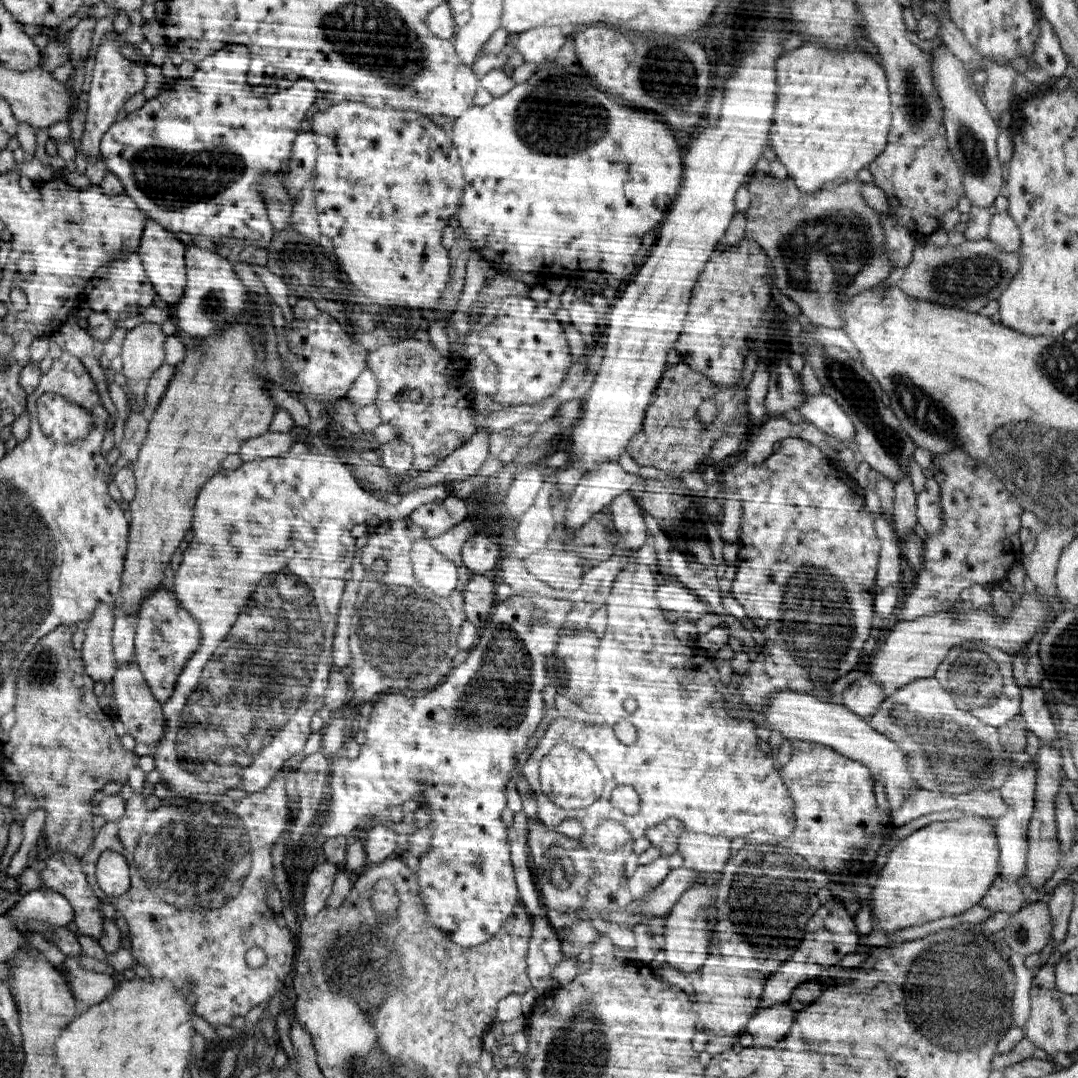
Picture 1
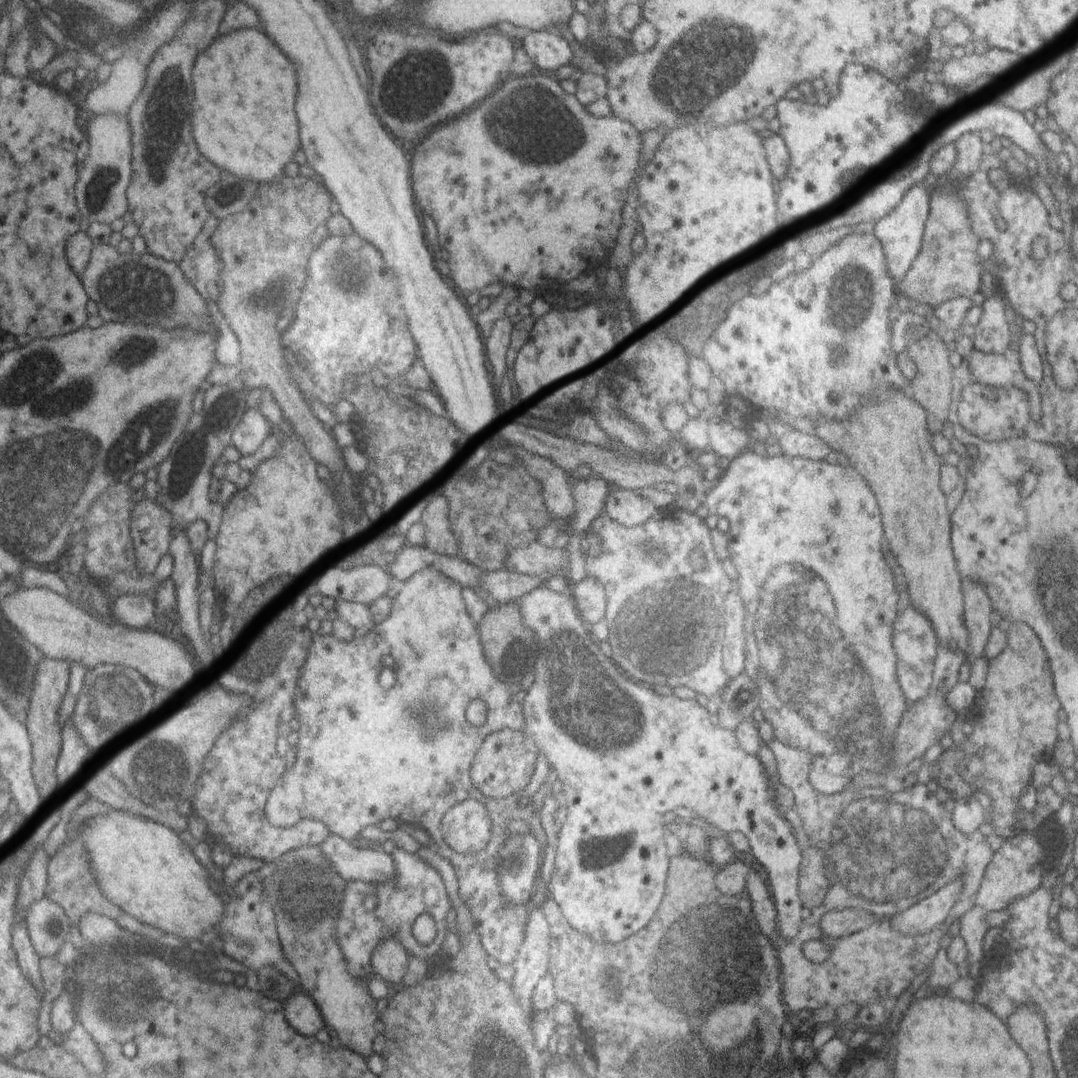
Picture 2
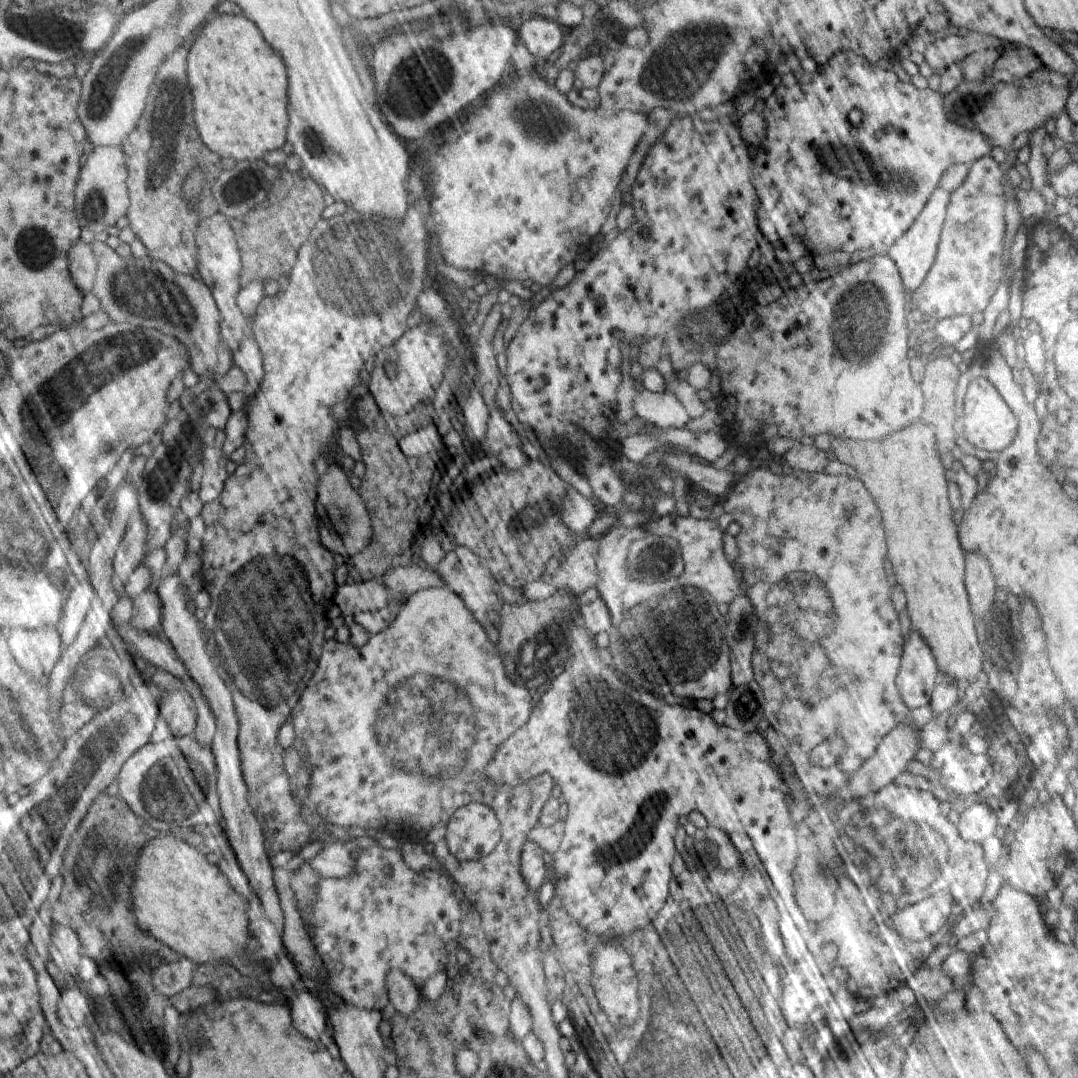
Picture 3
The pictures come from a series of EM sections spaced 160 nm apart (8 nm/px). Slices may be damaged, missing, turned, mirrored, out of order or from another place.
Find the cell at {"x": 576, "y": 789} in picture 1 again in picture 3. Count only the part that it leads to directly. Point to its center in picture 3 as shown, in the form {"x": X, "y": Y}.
{"x": 629, "y": 766}

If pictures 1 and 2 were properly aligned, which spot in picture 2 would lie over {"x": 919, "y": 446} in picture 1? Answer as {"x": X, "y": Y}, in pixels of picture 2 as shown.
{"x": 166, "y": 457}

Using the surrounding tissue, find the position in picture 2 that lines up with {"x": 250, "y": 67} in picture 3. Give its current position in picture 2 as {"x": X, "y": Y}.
{"x": 253, "y": 70}

